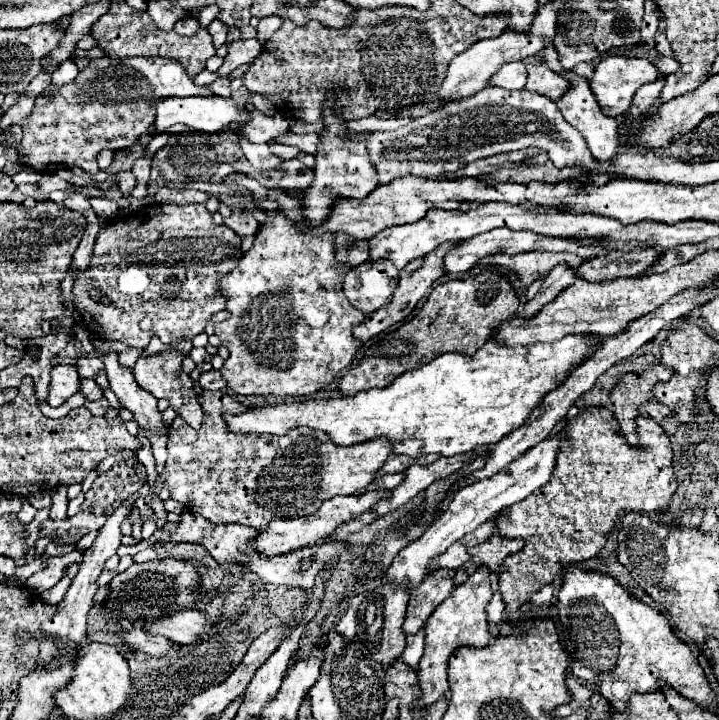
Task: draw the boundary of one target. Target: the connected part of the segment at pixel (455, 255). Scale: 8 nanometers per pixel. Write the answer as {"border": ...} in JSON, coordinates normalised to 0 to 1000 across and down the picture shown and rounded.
{"border":[[[690,317],[690,319],[682,319],[682,322],[673,322],[673,325],[665,325],[654,333],[643,333],[629,350],[620,353],[618,358],[618,367],[620,367],[620,378],[648,378],[654,375],[665,361],[670,361],[673,356],[682,356],[682,353],[693,353],[693,350],[701,350],[707,356],[720,356],[720,353],[732,353],[732,350],[790,350],[790,353],[804,353],[809,356],[812,361],[821,361],[821,358],[829,358],[829,356],[840,356],[846,353],[848,347],[837,339],[837,336],[801,336],[801,333],[779,333],[779,331],[765,331],[765,328],[754,328],[754,325],[745,325],[745,322],[737,322],[737,319],[726,319],[726,322],[715,322],[715,319],[707,319],[707,317]]]}

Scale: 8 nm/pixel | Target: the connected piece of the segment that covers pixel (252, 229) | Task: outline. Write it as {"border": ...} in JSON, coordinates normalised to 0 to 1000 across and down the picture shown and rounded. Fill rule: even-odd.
{"border":[[[334,294],[334,297],[323,297],[320,303],[312,303],[312,311],[317,317],[323,317],[334,331],[342,328],[353,328],[359,322],[359,306],[348,297],[348,294]]]}

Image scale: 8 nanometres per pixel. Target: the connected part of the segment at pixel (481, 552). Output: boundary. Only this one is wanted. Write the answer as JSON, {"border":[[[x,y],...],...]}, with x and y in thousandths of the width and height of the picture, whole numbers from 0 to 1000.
{"border":[[[687,739],[684,747],[679,747],[673,756],[665,756],[662,761],[654,764],[654,781],[662,783],[659,789],[676,786],[684,797],[695,797],[695,781],[704,772],[723,767],[726,761],[729,756],[723,747],[707,750],[707,747],[698,747],[693,739]]]}

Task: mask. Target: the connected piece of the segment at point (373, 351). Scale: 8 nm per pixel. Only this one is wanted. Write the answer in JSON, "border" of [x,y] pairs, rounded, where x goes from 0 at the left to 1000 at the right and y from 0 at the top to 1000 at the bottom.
{"border":[[[670,375],[651,389],[626,389],[606,397],[576,442],[548,458],[534,461],[509,486],[506,494],[473,525],[470,542],[476,550],[490,550],[501,542],[537,539],[551,522],[579,514],[618,489],[659,494],[676,478],[684,458],[720,431],[723,419],[707,389],[693,375]]]}

